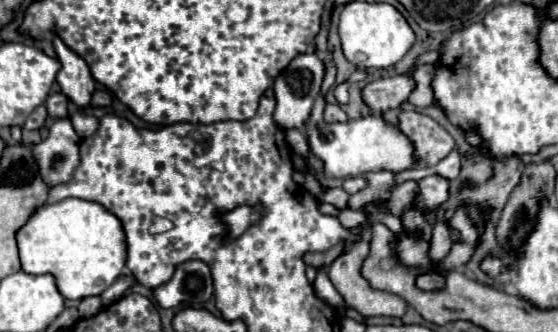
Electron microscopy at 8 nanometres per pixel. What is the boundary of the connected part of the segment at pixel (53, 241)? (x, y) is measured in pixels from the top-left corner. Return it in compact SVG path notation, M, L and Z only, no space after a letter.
M67 198L57 204L43 204L17 230L21 270L27 274L51 274L57 290L67 300L101 294L125 270L125 234L121 222L95 202Z

